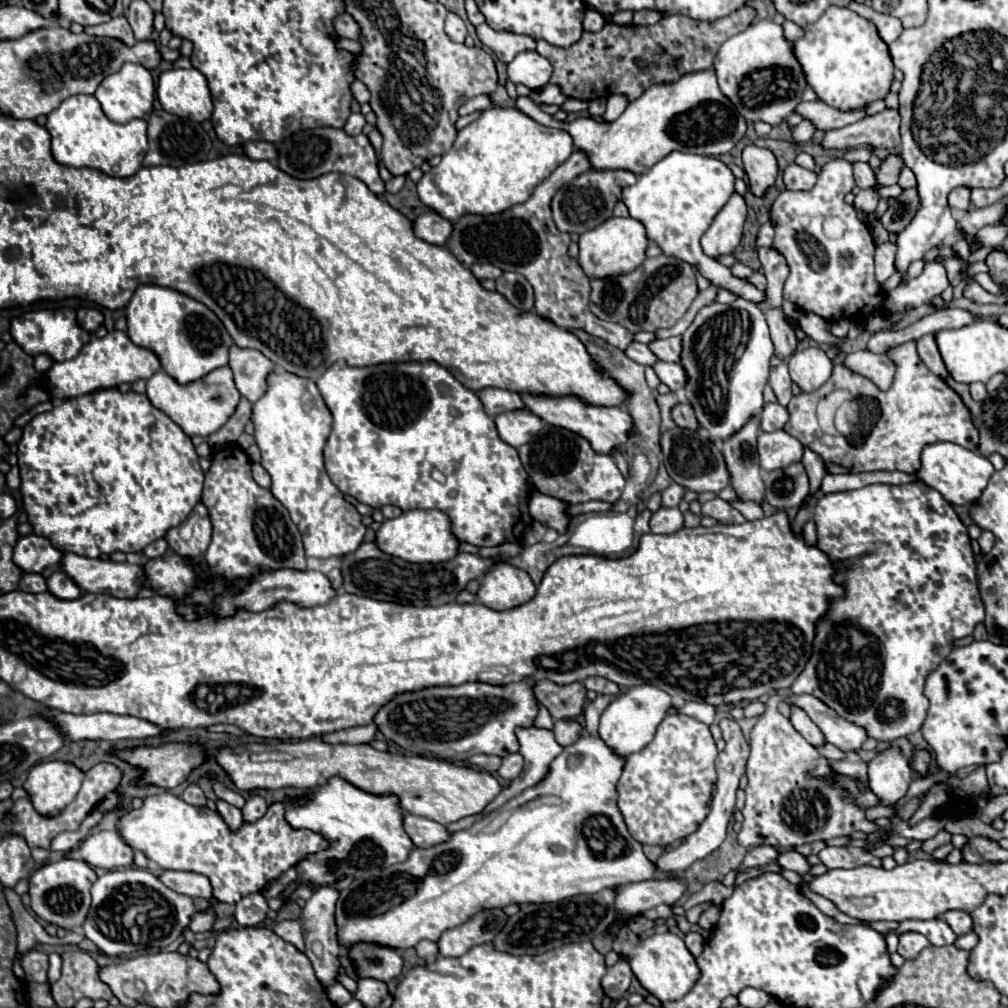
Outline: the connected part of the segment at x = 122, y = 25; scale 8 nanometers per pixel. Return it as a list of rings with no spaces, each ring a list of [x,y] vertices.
[[[121,15],[121,17],[115,17],[107,23],[101,23],[101,25],[95,25],[95,27],[85,27],[85,33],[89,35],[97,35],[97,37],[111,37],[111,39],[119,39],[121,43],[125,43],[127,47],[133,47],[135,45],[135,37],[133,37],[133,31],[127,23],[127,19]]]

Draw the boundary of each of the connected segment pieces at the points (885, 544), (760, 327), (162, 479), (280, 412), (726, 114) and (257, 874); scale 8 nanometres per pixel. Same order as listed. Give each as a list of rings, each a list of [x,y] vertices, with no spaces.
[[[915,481],[915,483],[907,483],[907,485],[899,485],[899,487],[867,485],[867,487],[855,489],[855,491],[823,495],[823,497],[819,497],[819,501],[815,505],[813,519],[817,525],[817,547],[821,551],[827,551],[827,555],[831,555],[831,559],[841,561],[835,579],[839,579],[839,583],[843,583],[847,587],[847,599],[839,599],[839,601],[831,603],[829,621],[827,621],[827,615],[819,621],[819,631],[817,631],[817,637],[813,643],[813,655],[811,655],[807,667],[803,669],[803,675],[799,675],[799,679],[793,683],[791,691],[797,695],[809,693],[809,695],[817,697],[819,701],[829,705],[839,717],[851,721],[857,727],[863,727],[867,731],[867,737],[871,737],[871,739],[877,739],[883,743],[893,743],[899,737],[909,737],[911,733],[921,729],[923,719],[929,709],[927,697],[923,695],[923,683],[925,683],[927,673],[931,673],[949,655],[953,639],[971,635],[975,625],[985,619],[985,607],[983,607],[983,601],[979,595],[979,587],[977,587],[977,563],[975,563],[975,555],[973,555],[973,549],[969,543],[971,539],[965,533],[967,527],[961,523],[961,519],[957,517],[957,513],[949,505],[949,501],[945,501],[945,497],[939,491],[931,489],[923,481]]]
[[[735,299],[729,305],[711,303],[703,307],[691,327],[683,335],[683,359],[681,365],[689,377],[685,393],[695,407],[699,425],[709,431],[711,439],[727,439],[739,431],[749,417],[759,415],[763,409],[763,387],[769,379],[769,361],[773,357],[773,343],[769,337],[769,325],[765,313],[751,301]]]
[[[117,389],[93,391],[87,395],[67,399],[53,411],[33,417],[23,429],[17,457],[19,457],[19,469],[21,469],[23,505],[25,505],[25,511],[27,511],[29,523],[33,525],[35,535],[43,535],[51,539],[51,543],[55,543],[55,547],[63,549],[65,553],[77,553],[83,557],[99,557],[101,553],[113,553],[113,551],[141,553],[145,545],[161,539],[167,533],[167,529],[179,525],[193,511],[193,507],[201,501],[201,491],[203,491],[203,481],[205,481],[205,475],[199,465],[199,455],[195,453],[191,437],[185,435],[183,429],[175,425],[163,411],[153,407],[145,395],[139,395],[133,391],[127,391],[127,393],[119,393]]]
[[[271,371],[267,375],[267,391],[253,405],[255,441],[261,449],[261,465],[271,475],[271,493],[281,501],[293,523],[303,535],[305,553],[309,557],[347,555],[359,547],[365,525],[357,509],[343,499],[323,467],[323,447],[331,431],[331,411],[313,383],[287,371]]]
[[[703,69],[683,75],[675,83],[651,85],[639,99],[631,101],[625,113],[613,121],[601,121],[593,117],[577,117],[573,121],[560,122],[543,112],[529,97],[519,96],[515,106],[538,123],[556,129],[565,129],[575,139],[575,147],[591,155],[593,169],[627,169],[641,175],[649,171],[657,161],[671,151],[711,155],[729,153],[747,131],[747,121],[739,115],[735,105],[721,93],[717,85],[715,69]]]
[[[165,791],[165,793],[159,793],[159,795],[147,797],[143,801],[141,809],[131,809],[125,815],[121,815],[119,821],[117,821],[117,831],[131,849],[143,851],[145,857],[155,861],[161,869],[201,873],[201,875],[209,877],[217,901],[237,903],[245,895],[261,891],[267,885],[267,881],[277,877],[281,871],[293,867],[299,859],[303,859],[303,855],[315,853],[319,849],[327,847],[327,843],[321,835],[315,835],[311,831],[291,829],[289,823],[285,821],[285,817],[283,817],[283,813],[285,813],[283,803],[275,803],[267,809],[263,819],[259,819],[257,823],[243,823],[243,827],[237,833],[231,833],[229,827],[223,823],[219,813],[215,813],[207,807],[187,805],[181,797],[175,797],[175,795]]]

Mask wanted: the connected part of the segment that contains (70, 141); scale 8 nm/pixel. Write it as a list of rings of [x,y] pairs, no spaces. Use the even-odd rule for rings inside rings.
[[[73,95],[73,97],[65,99],[55,111],[51,111],[47,115],[45,129],[51,135],[53,159],[67,167],[91,167],[91,169],[99,169],[111,177],[131,177],[139,171],[139,167],[143,165],[143,157],[147,153],[147,133],[145,133],[147,123],[143,119],[133,119],[123,125],[109,121],[103,115],[101,105],[93,95]]]

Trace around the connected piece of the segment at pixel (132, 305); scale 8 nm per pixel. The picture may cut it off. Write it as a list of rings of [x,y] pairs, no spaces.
[[[139,285],[125,307],[127,315],[127,335],[139,345],[157,353],[163,369],[177,381],[189,383],[191,379],[201,379],[215,367],[227,365],[227,351],[233,339],[225,331],[217,315],[203,303],[159,285]]]

